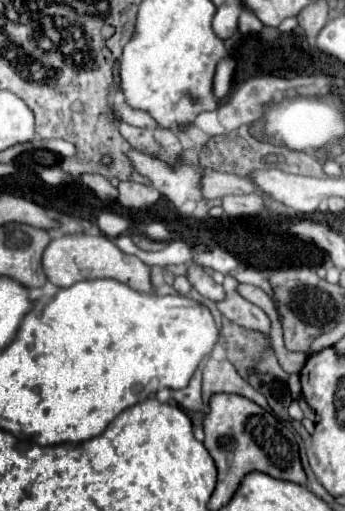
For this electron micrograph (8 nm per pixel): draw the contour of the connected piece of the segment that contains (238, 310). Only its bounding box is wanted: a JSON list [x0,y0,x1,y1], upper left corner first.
[217,277,271,337]

